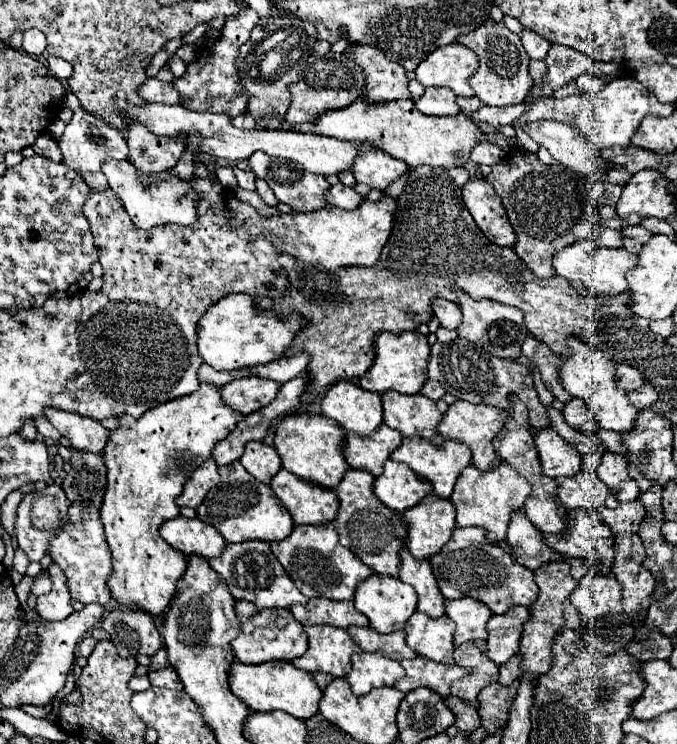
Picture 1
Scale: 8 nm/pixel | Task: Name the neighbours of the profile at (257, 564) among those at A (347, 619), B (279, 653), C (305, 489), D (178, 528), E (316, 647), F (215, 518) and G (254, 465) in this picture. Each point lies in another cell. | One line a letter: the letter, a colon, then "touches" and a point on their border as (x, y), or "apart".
A: touches (300, 604)
B: touches (253, 603)
C: apart
D: touches (219, 554)
E: apart
F: touches (248, 540)
G: apart

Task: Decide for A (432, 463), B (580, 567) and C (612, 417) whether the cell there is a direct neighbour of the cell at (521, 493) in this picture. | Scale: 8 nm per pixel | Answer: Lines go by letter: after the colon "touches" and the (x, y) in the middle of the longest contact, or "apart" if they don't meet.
A: touches (457, 479)
B: apart
C: apart

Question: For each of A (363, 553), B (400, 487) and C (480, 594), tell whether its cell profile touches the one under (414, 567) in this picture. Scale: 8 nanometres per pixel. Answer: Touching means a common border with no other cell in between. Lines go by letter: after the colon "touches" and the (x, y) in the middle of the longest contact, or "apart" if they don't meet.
A: touches (400, 564)
B: apart
C: touches (436, 580)

